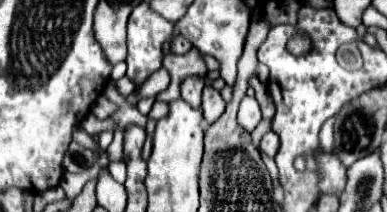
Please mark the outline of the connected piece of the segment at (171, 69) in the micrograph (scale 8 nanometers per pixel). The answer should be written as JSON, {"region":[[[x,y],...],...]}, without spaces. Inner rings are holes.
{"region":[[[192,48],[186,54],[168,54],[164,56],[162,66],[170,74],[170,84],[164,92],[156,96],[158,102],[170,102],[174,98],[180,98],[180,82],[190,74],[206,74],[206,66],[202,62],[202,54]]]}

